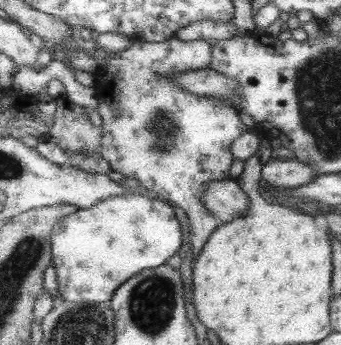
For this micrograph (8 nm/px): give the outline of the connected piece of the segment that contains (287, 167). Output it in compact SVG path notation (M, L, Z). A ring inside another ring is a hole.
M275 158L265 164L261 176L275 188L299 188L318 175L307 162Z

